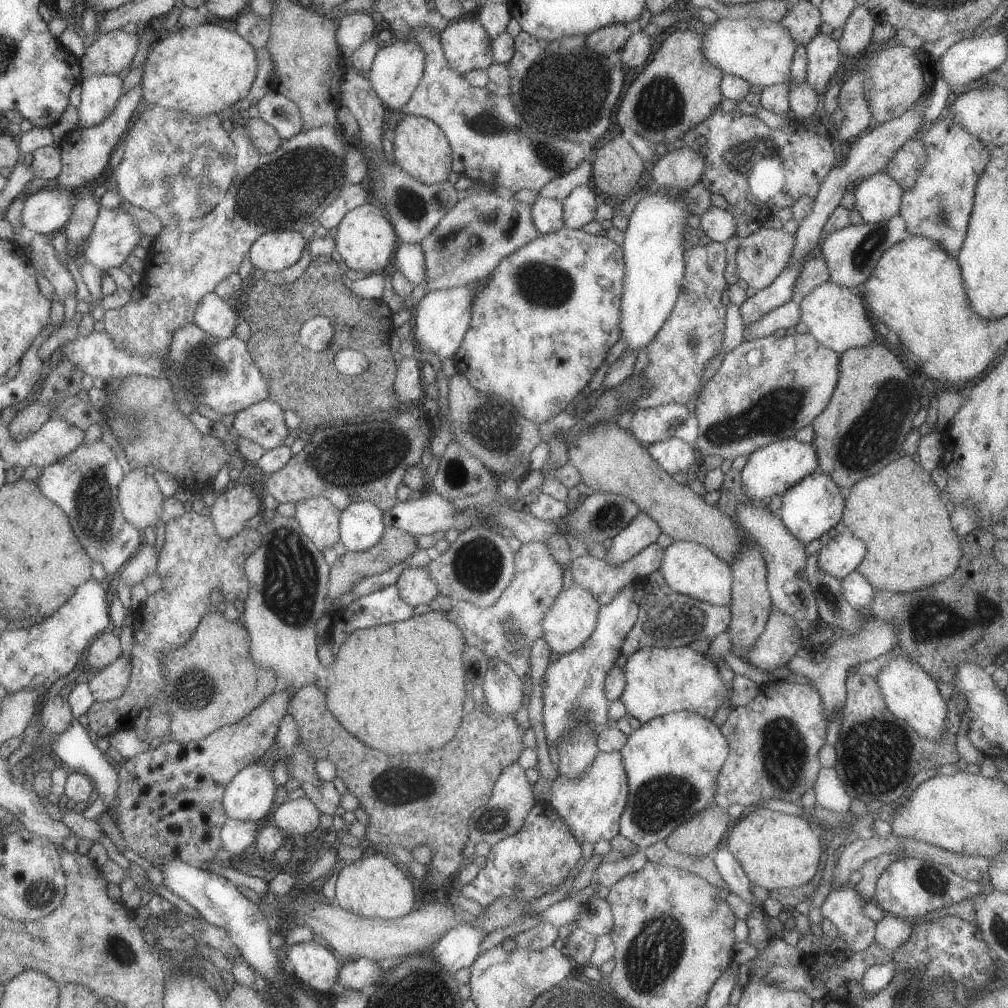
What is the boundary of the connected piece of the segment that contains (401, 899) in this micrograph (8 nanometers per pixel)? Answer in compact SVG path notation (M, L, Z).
M380 849L361 859L346 863L335 882L335 904L361 917L395 920L412 912L415 900L413 886L404 870L395 866L395 860Z

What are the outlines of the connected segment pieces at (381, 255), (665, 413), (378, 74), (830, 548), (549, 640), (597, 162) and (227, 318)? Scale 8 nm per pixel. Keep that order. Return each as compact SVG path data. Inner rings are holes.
M368 200L362 206L347 212L339 220L336 228L337 234L333 239L335 242L334 251L339 254L340 264L344 266L344 269L361 271L365 274L382 273L390 270L397 236L393 231L393 226L385 218L384 210L376 202Z
M671 402L659 407L636 409L628 432L643 446L667 438L679 438L693 446L698 438L698 423L694 410Z
M414 41L393 42L391 45L381 46L365 78L385 108L399 111L401 106L408 103L419 84L424 72L424 62L424 53Z
M848 532L831 538L817 553L818 566L832 578L843 579L859 567L866 554L866 547L859 538Z
M575 582L567 588L567 590L559 590L555 602L551 604L551 608L545 612L543 620L539 622L541 626L541 639L545 640L548 648L556 652L558 655L567 655L569 652L579 648L589 634L595 628L597 622L598 603L587 593L585 588L577 586Z
M615 136L607 144L594 151L592 161L592 176L595 186L608 196L615 196L618 201L632 194L640 182L641 172L644 168L643 160L633 151L629 142L621 136Z
M209 292L197 302L193 310L193 323L212 338L227 338L233 334L238 314L235 298L218 298Z

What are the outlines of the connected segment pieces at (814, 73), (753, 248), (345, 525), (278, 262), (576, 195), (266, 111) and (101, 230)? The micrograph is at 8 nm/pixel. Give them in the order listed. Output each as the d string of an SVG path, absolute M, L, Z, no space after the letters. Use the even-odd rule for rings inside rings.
M818 33L809 40L805 48L807 60L805 81L817 95L823 94L831 76L840 68L838 40Z
M761 226L757 232L747 238L739 239L735 256L736 273L747 286L759 291L766 288L787 267L795 244L794 234L787 234L783 229L773 230Z
M353 502L341 511L339 539L346 551L363 552L379 542L384 528L381 511L375 504Z
M293 230L270 231L251 244L251 265L265 272L281 272L294 265L304 250L306 240Z
M577 186L560 201L563 208L564 225L571 229L583 229L595 219L595 194L584 186Z
M270 91L263 98L259 98L255 104L259 119L269 124L277 132L280 140L288 140L302 132L303 122L299 110L285 96Z
M100 206L91 233L87 236L87 240L81 244L80 260L93 264L101 272L119 268L130 255L133 246L138 244L139 237L142 235L135 224L137 222L127 212L123 212L120 206L113 208L113 210Z

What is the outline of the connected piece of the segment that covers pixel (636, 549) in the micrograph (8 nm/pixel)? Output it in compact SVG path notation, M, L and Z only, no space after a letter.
M639 512L635 518L625 526L613 539L611 546L606 549L605 564L623 564L627 560L631 560L635 554L643 551L643 548L654 544L661 530L659 526L652 520Z

